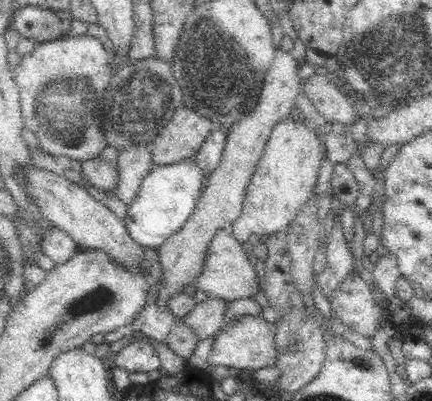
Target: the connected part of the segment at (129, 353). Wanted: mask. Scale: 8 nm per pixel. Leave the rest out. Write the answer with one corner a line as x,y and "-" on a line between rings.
141,340
128,343
121,351
113,355
108,363
124,369
128,373
148,373
148,371
160,371
161,369
160,357
154,347

